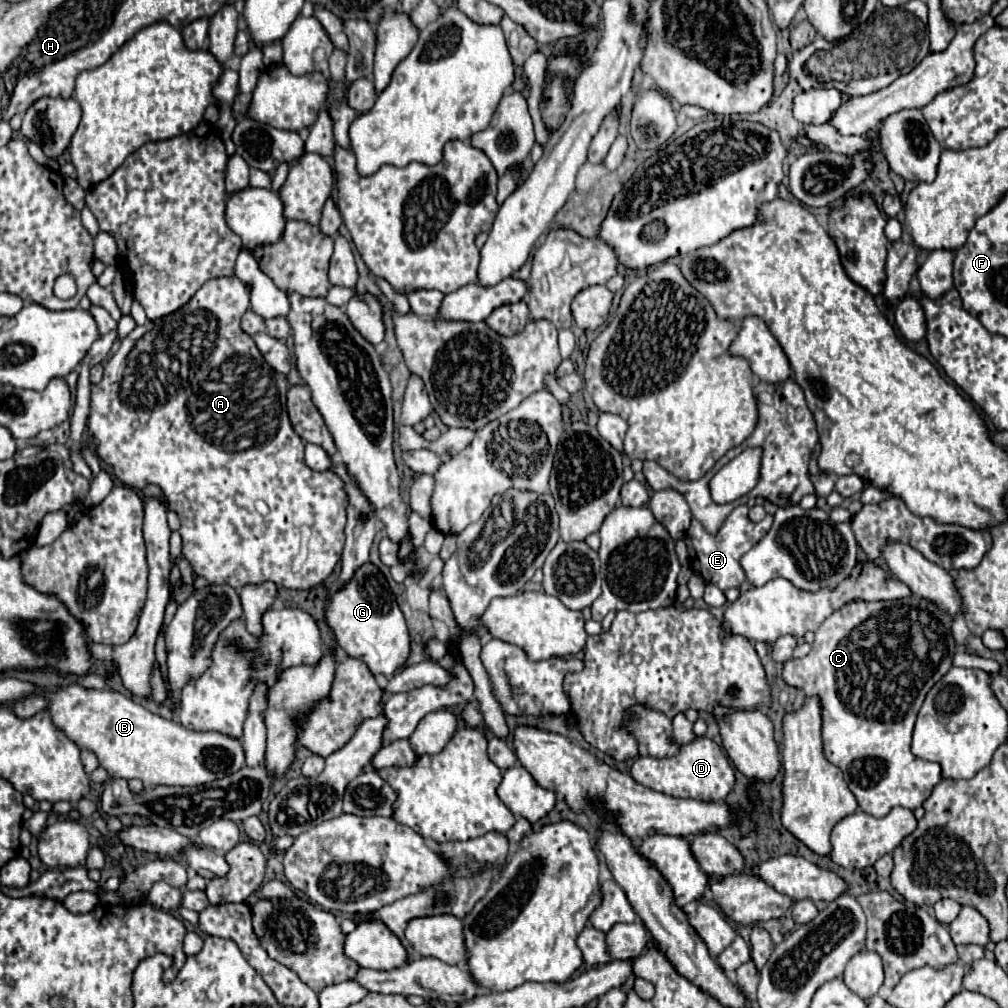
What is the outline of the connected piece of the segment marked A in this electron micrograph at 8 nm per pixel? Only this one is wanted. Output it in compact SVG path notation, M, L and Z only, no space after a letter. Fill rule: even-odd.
M236 276L214 278L214 280L208 280L182 308L178 308L178 312L172 312L162 320L148 320L146 324L136 326L122 340L118 352L106 362L102 380L98 384L92 384L88 432L92 438L94 454L100 456L114 470L116 478L122 484L132 486L136 490L146 488L146 484L156 484L162 488L164 498L168 500L168 508L176 510L182 522L180 526L182 556L190 562L192 570L198 576L206 578L210 584L230 584L236 590L240 590L244 584L260 584L264 580L272 580L276 586L284 586L284 588L306 590L322 584L332 574L336 562L342 556L348 498L344 492L344 482L332 470L316 472L304 464L304 442L292 430L288 412L286 412L288 380L284 374L278 374L262 360L262 354L256 348L252 336L242 332L240 328L240 318L248 310L248 306L250 306L248 288Z

